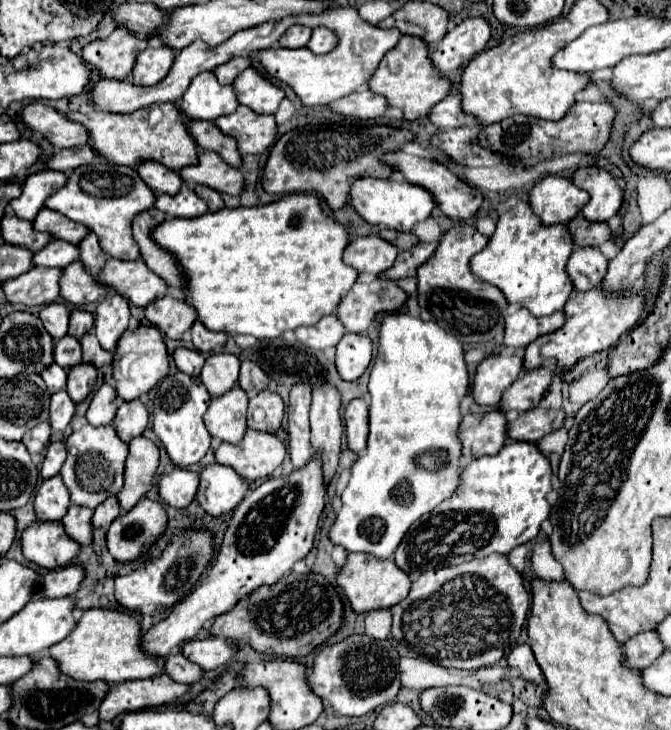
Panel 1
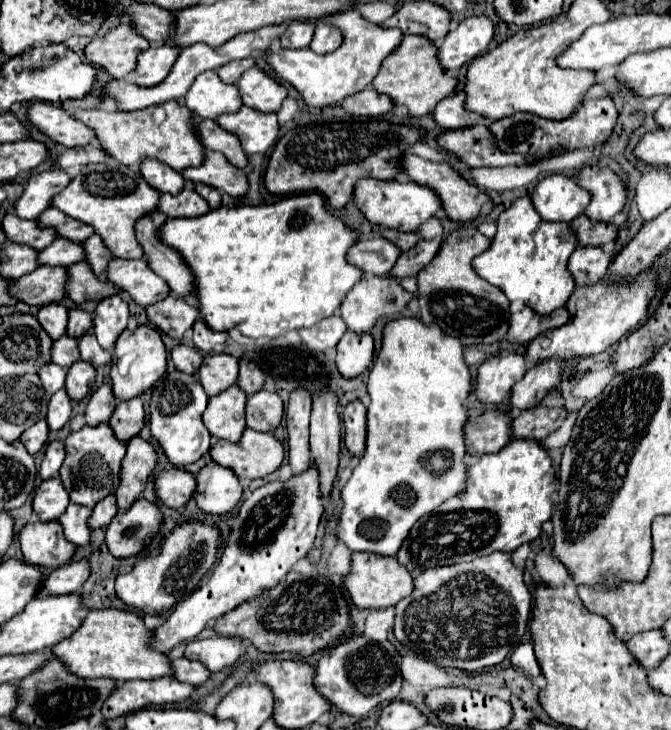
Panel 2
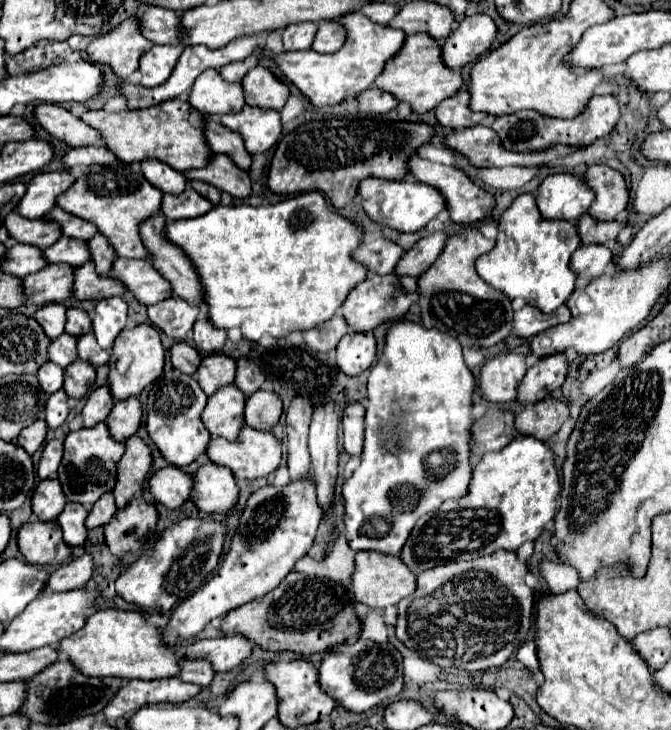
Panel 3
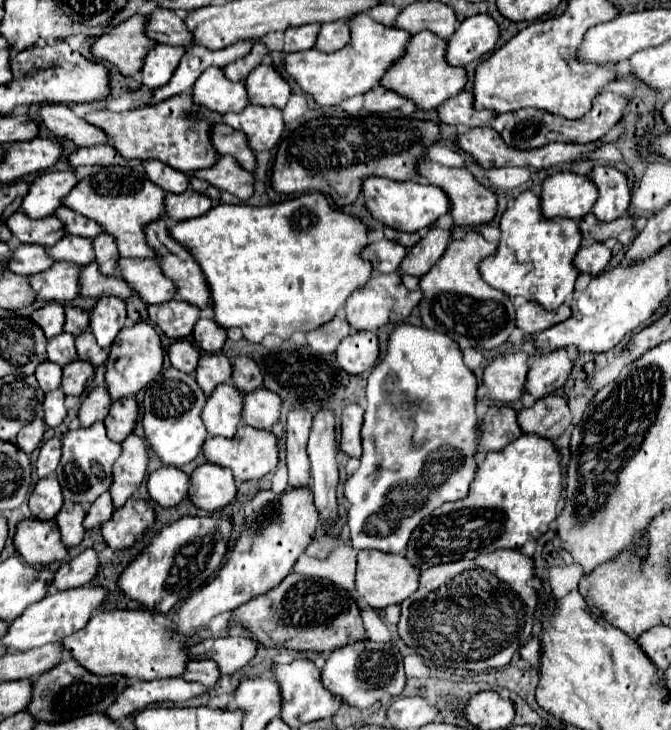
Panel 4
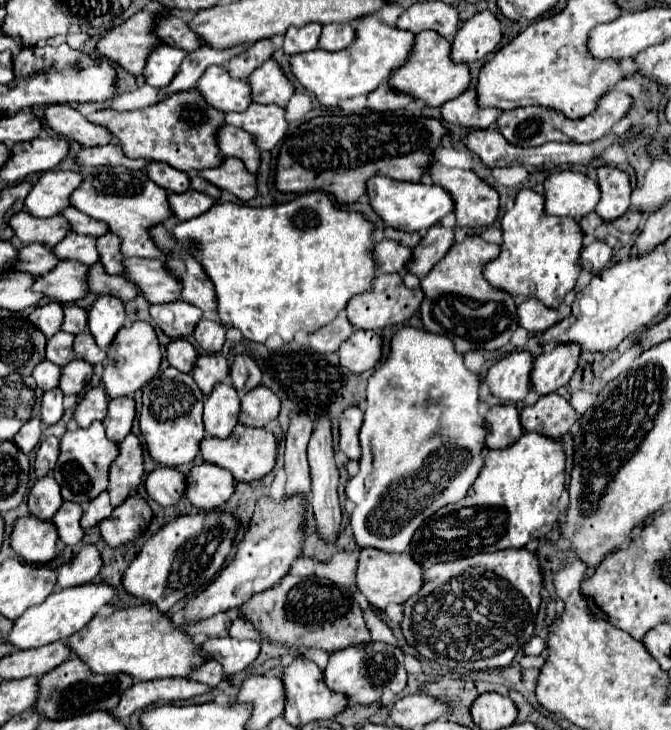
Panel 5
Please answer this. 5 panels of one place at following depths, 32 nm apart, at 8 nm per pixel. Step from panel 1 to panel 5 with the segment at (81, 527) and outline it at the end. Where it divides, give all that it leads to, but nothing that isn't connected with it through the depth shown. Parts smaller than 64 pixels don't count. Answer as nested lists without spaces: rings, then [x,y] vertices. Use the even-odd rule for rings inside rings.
[[[64,502],[60,512],[56,512],[56,516],[52,518],[52,522],[58,528],[58,536],[64,544],[74,546],[82,540],[84,530],[80,528],[80,518],[82,518],[84,510],[80,504],[72,504],[72,502]]]

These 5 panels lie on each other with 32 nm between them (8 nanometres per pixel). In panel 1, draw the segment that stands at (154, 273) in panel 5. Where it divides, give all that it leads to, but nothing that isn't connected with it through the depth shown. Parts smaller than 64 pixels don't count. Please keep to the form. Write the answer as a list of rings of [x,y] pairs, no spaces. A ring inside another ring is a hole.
[[[108,258],[94,280],[100,286],[132,300],[134,306],[146,306],[152,300],[162,298],[166,292],[166,282],[148,270],[142,260],[124,262]]]

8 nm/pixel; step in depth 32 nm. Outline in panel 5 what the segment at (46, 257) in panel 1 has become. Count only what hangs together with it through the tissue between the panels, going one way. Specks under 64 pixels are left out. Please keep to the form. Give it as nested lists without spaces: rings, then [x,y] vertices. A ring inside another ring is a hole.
[[[70,232],[62,242],[58,242],[52,252],[58,260],[76,260],[88,266],[98,262],[96,240],[92,236],[80,236],[74,232]]]

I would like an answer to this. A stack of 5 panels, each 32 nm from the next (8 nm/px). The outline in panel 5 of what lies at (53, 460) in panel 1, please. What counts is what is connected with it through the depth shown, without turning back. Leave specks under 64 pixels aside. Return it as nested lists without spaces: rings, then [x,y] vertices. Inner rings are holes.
[[[50,436],[50,438],[46,438],[46,440],[40,444],[38,456],[36,456],[36,462],[34,462],[36,474],[38,474],[40,478],[54,470],[56,462],[58,462],[58,454],[60,454],[60,440],[58,440],[58,438]]]

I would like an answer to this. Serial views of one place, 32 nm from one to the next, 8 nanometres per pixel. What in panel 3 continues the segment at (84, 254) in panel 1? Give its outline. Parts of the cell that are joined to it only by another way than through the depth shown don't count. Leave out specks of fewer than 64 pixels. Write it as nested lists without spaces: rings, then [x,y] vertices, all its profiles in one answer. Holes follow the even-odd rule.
[[[96,234],[94,238],[88,240],[88,250],[90,250],[90,260],[96,266],[96,272],[100,276],[108,276],[108,268],[112,268],[112,260],[116,258],[112,248],[108,248],[108,240],[104,240],[104,236]]]

